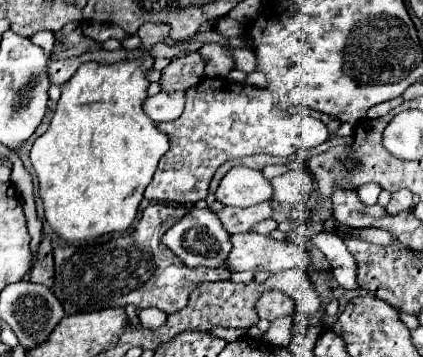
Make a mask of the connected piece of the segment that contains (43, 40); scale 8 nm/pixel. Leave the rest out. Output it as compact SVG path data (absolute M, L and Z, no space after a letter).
M43 30L41 34L37 34L37 36L31 36L31 42L35 42L37 46L41 46L41 48L43 48L43 52L45 52L45 54L49 54L49 52L53 50L55 36L53 36L53 32L49 32L49 30Z

